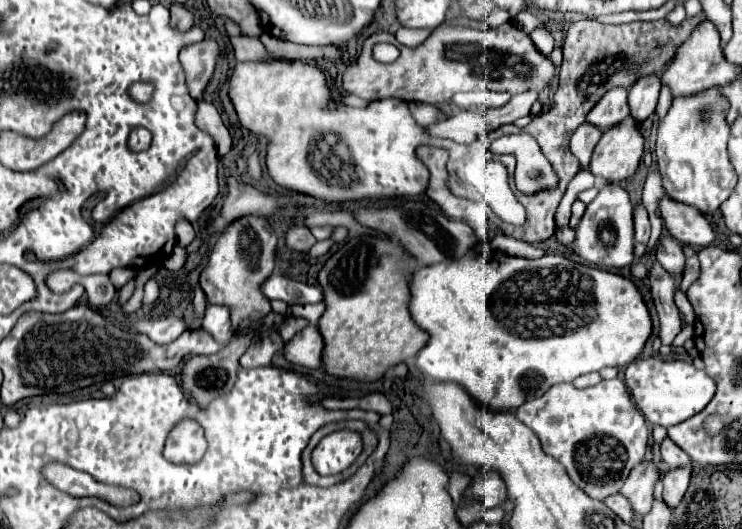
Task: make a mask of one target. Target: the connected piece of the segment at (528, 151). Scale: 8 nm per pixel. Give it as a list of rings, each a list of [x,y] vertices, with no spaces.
[[[515,134],[509,136],[509,140],[507,136],[503,136],[503,152],[507,152],[507,144],[509,152],[513,152],[513,156],[517,158],[515,186],[519,192],[531,196],[541,190],[557,188],[557,174],[531,136]]]

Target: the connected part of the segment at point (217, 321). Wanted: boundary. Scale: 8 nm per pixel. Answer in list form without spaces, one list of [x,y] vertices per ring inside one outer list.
[[[207,306],[205,318],[203,318],[203,328],[211,332],[211,336],[217,336],[215,340],[229,340],[231,334],[227,334],[227,322],[229,322],[229,308],[227,306]]]

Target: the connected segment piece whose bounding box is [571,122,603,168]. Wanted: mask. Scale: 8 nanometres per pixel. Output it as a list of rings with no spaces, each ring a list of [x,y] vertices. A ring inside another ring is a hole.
[[[583,122],[571,136],[571,152],[579,158],[581,162],[581,168],[589,168],[589,160],[591,160],[591,154],[593,154],[593,148],[595,144],[599,142],[601,138],[601,130],[595,128],[593,124],[589,122]]]

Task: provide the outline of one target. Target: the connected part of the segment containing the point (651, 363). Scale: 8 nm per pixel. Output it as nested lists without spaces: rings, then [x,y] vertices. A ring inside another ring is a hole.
[[[659,356],[653,358],[637,358],[625,370],[625,384],[651,426],[671,428],[697,412],[701,412],[715,394],[715,380],[707,376],[707,372],[697,370],[691,362],[683,360],[663,360]]]

